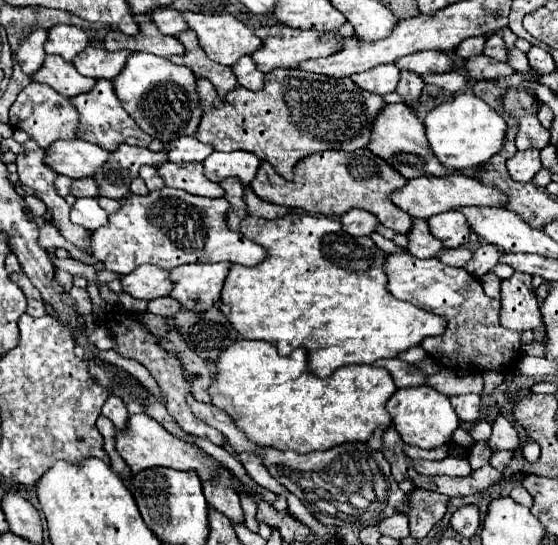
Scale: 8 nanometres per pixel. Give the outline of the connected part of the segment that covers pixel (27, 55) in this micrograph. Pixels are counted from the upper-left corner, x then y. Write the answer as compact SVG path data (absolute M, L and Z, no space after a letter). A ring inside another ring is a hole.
M36 29L28 37L24 37L24 41L20 41L20 49L16 49L16 57L18 57L18 65L26 75L32 75L42 67L42 61L46 57L42 45L46 37L48 37L48 31Z

